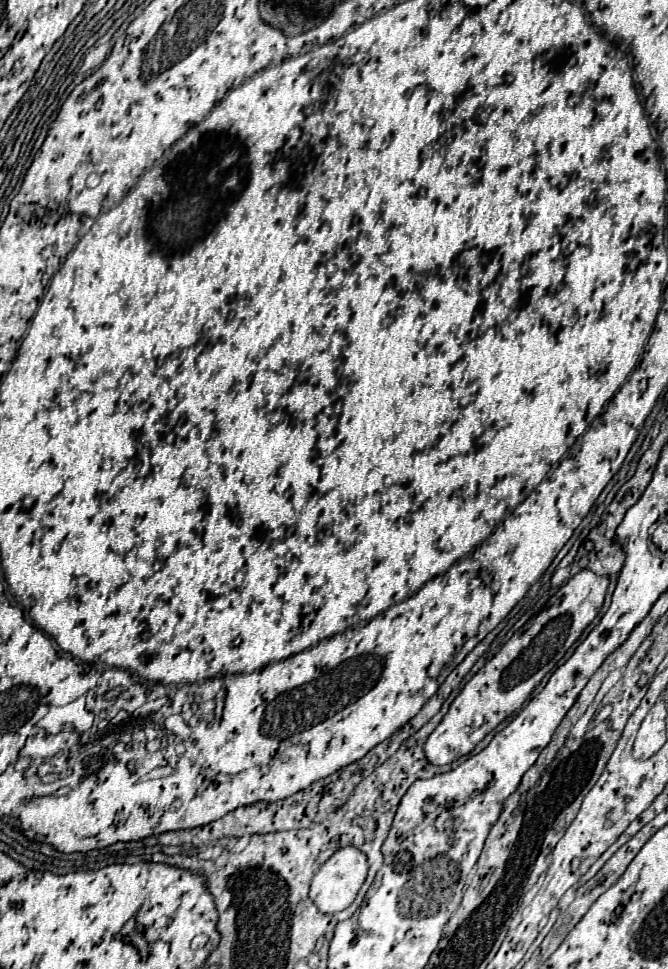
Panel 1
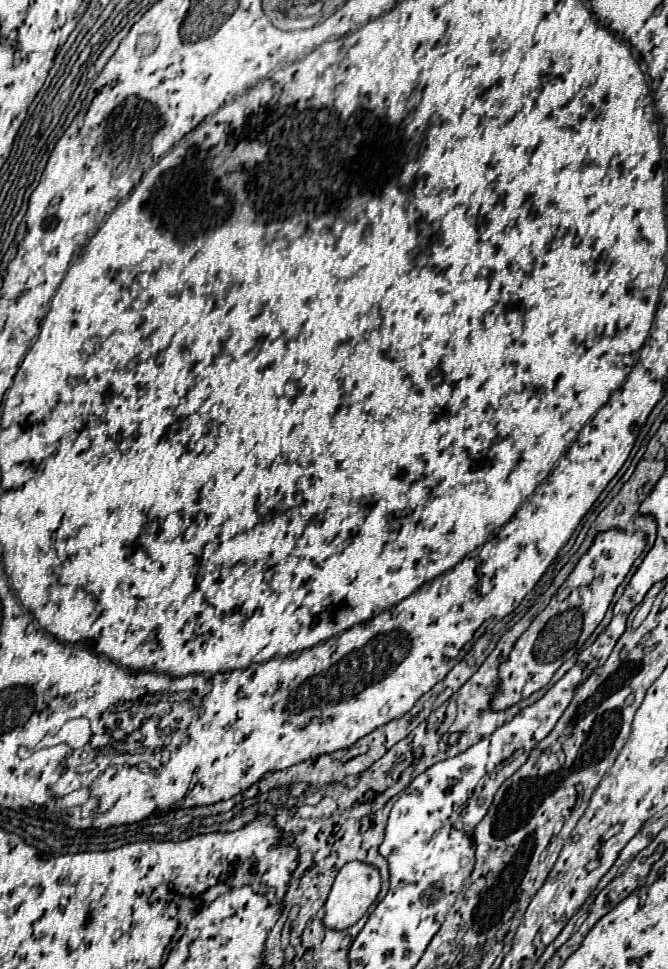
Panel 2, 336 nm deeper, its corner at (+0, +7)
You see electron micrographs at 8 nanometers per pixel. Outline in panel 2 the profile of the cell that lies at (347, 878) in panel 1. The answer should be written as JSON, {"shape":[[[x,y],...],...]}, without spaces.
{"shape":[[[350,861],[348,865],[344,865],[344,869],[340,869],[334,887],[328,895],[328,901],[324,905],[324,925],[328,929],[336,929],[336,931],[344,931],[350,925],[354,925],[366,911],[368,907],[376,901],[380,893],[380,873],[374,865],[364,865],[362,861]]]}

